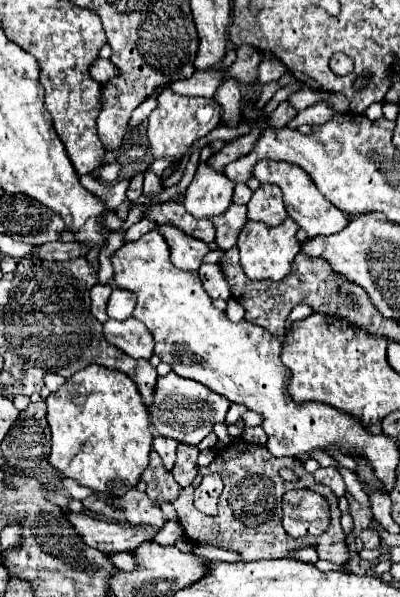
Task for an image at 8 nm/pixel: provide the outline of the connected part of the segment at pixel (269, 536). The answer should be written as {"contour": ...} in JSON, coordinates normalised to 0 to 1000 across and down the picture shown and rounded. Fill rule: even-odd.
{"contour":[[[575,740],[555,757],[540,760],[540,767],[520,781],[500,784],[490,807],[460,817],[430,841],[430,848],[440,851],[445,874],[455,878],[465,901],[485,911],[530,911],[560,921],[580,921],[600,931],[605,941],[655,935],[720,935],[730,921],[750,918],[785,915],[790,921],[800,921],[800,901],[730,901],[705,884],[705,831],[730,817],[790,817],[790,807],[780,807],[780,794],[765,794],[745,771],[690,767],[670,757],[665,747],[650,744]],[[710,781],[730,784],[750,797],[750,804],[735,811],[710,807],[695,797],[695,787]],[[510,791],[545,791],[560,804],[540,868],[500,861],[480,841],[480,824],[505,804]],[[765,801],[775,801],[775,811],[765,811]]]}

